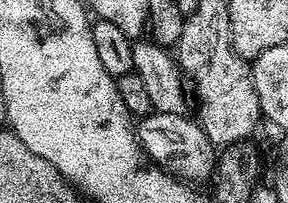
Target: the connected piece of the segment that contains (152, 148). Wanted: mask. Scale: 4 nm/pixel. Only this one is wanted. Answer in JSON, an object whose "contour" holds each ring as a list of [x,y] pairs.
{"contour":[[[155,111],[143,120],[138,120],[137,134],[139,144],[143,152],[150,157],[152,163],[156,163],[162,171],[188,185],[203,185],[212,178],[217,162],[217,148],[209,141],[203,126],[194,118],[187,115],[174,115],[173,113],[161,113]]]}

